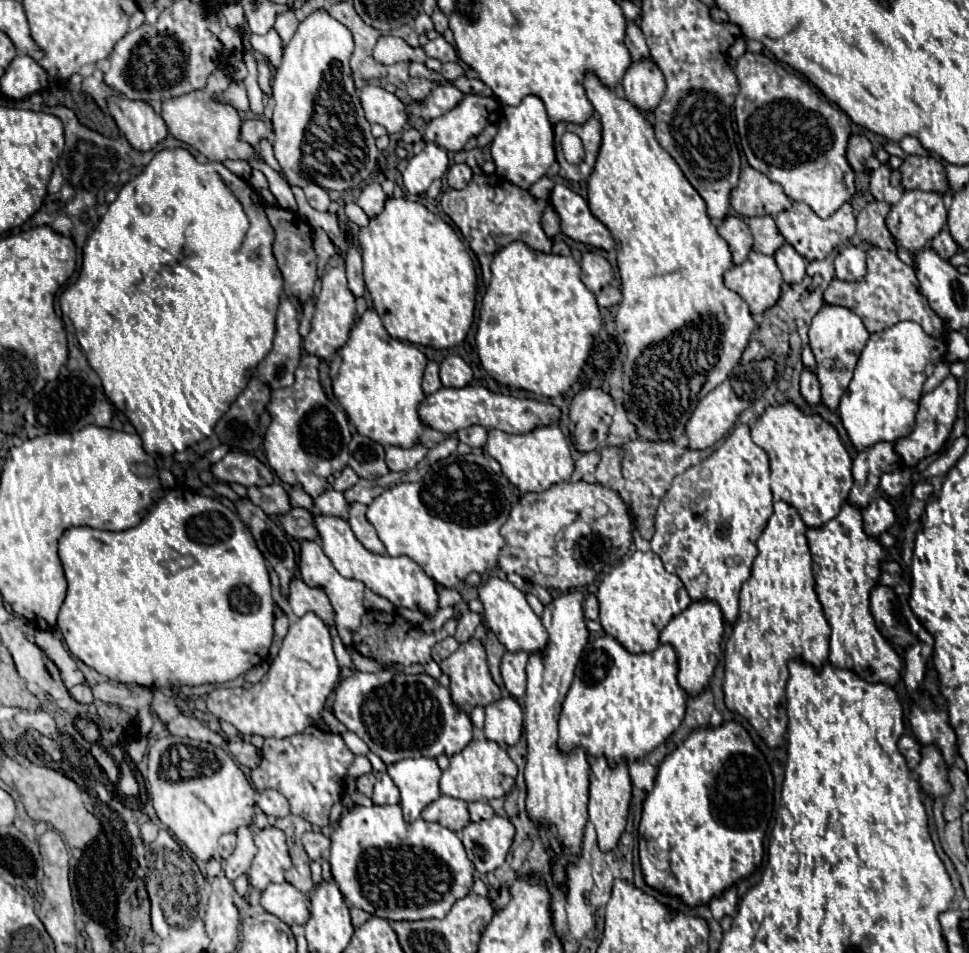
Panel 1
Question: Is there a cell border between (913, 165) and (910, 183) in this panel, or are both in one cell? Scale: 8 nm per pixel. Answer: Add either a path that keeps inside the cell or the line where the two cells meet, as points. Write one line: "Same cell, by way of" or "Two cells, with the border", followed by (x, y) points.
Same cell, by way of (905, 181)

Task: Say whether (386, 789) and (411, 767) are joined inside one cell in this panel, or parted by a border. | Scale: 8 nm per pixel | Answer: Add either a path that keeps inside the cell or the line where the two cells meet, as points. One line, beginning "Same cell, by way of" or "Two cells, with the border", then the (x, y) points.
Two cells, with the border (387, 773), (388, 776), (392, 778), (394, 784), (396, 784), (398, 790), (400, 791), (399, 805)

